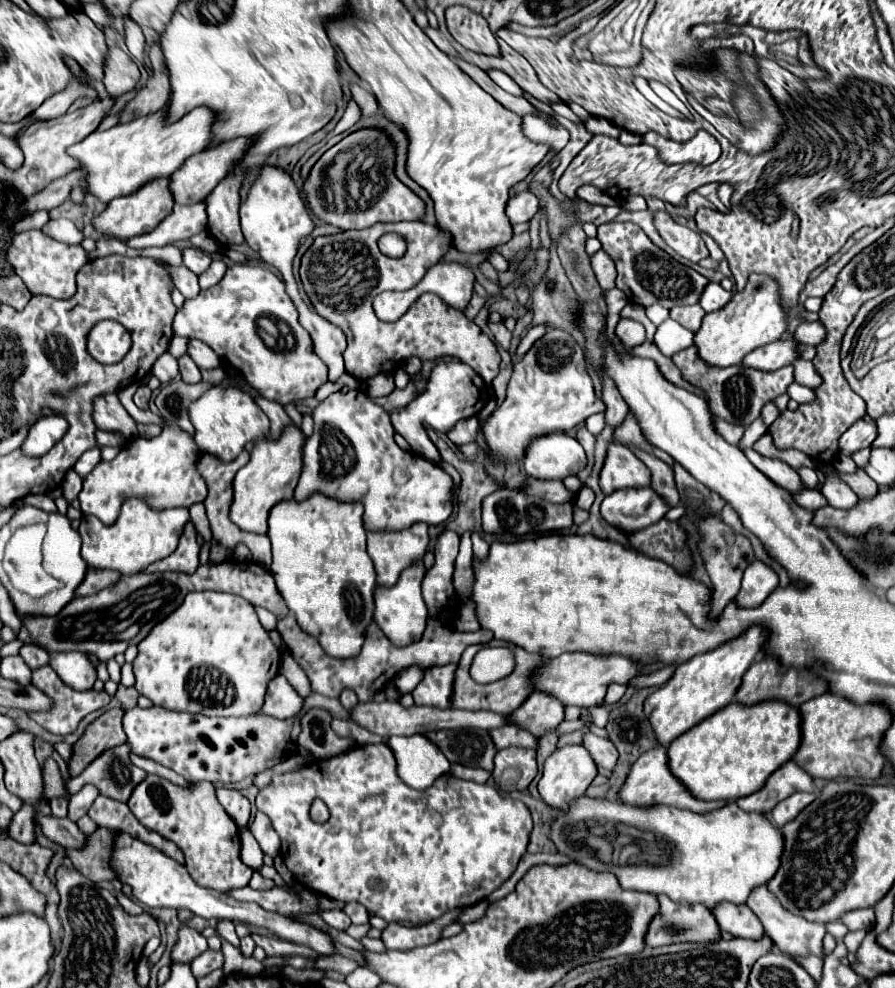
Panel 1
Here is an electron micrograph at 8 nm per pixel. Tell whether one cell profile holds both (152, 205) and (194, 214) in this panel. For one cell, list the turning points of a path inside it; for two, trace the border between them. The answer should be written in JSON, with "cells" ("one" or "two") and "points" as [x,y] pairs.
{"cells":"two","points":[[126,241],[130,238],[136,238],[137,235],[149,234],[166,216],[170,215],[170,212],[173,212],[176,204]]}

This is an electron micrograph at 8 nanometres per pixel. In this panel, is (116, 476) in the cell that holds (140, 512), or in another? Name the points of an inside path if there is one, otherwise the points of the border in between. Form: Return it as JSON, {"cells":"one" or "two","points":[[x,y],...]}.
{"cells":"two","points":[[84,515],[94,515],[105,525],[113,525],[120,515],[121,505],[127,499],[136,496],[144,499],[154,510],[189,508]]}

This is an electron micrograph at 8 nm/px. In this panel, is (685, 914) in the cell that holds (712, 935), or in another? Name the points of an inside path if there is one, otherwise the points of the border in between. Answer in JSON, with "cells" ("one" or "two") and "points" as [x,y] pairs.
{"cells":"one","points":[[699,928]]}

